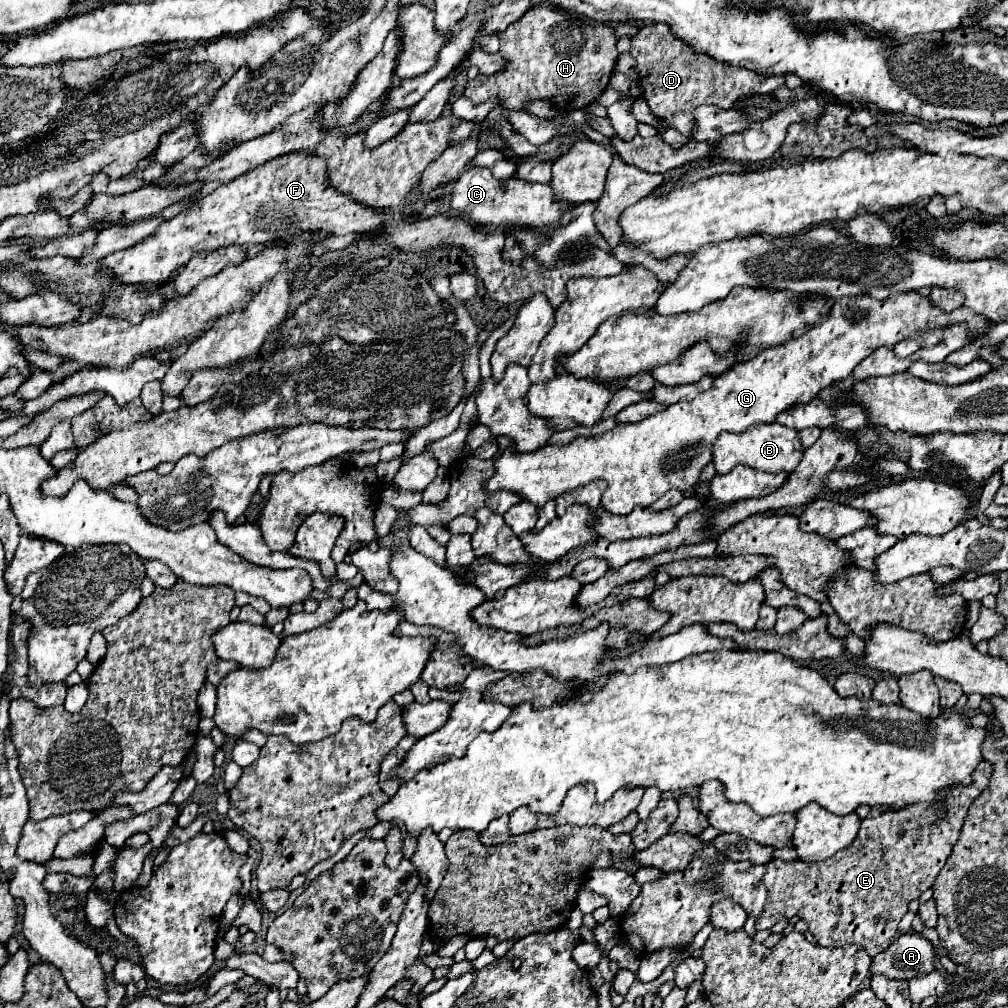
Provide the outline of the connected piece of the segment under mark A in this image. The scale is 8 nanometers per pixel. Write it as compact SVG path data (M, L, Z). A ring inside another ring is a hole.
M906 931L886 951L872 959L870 973L910 981L932 973L936 969L934 959L936 953L932 943L914 931Z

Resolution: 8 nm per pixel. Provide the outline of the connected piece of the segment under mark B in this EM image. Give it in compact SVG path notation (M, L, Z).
M756 423L756 427L748 427L744 433L722 433L712 449L712 463L720 475L732 471L740 463L766 473L792 473L798 467L802 455L804 447L798 439L798 431L780 423Z

